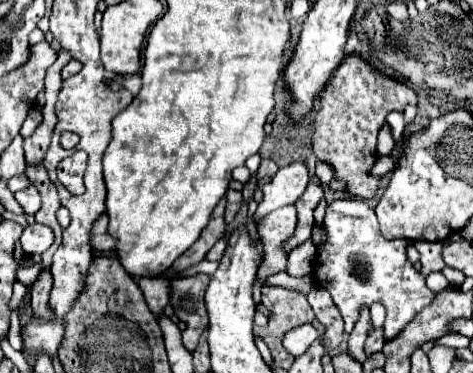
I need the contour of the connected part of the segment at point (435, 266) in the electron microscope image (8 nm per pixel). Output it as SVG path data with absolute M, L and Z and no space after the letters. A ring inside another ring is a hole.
M421 240L421 242L415 242L415 248L419 250L421 254L421 274L423 276L429 276L433 272L439 272L443 270L443 258L441 258L441 248L443 244L441 242L427 242L427 240Z

